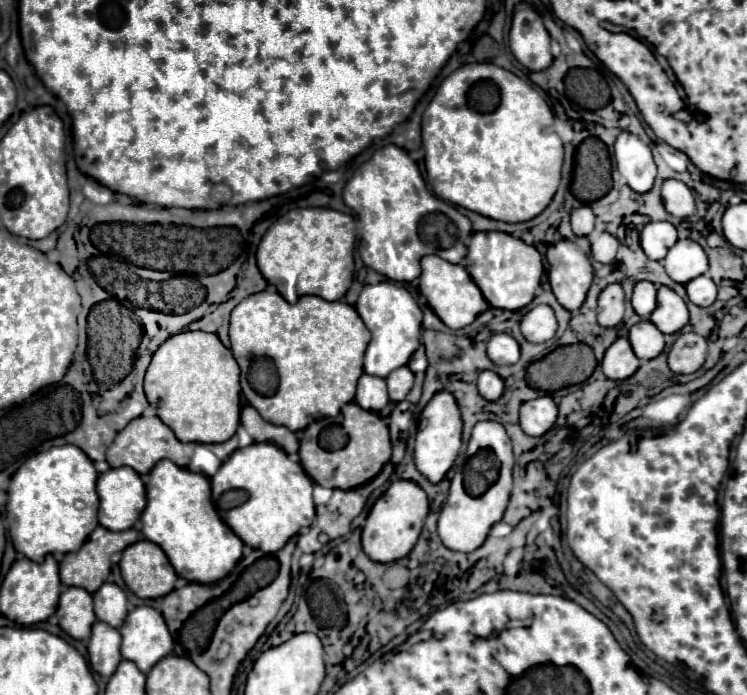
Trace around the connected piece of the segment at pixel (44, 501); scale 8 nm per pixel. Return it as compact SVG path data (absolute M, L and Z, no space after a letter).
M61 445L29 457L9 485L7 521L13 545L27 559L41 563L49 553L77 551L97 523L97 471L91 459L75 445Z

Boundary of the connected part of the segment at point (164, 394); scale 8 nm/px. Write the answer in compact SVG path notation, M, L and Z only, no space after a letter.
M183 331L169 337L153 355L153 361L145 375L145 395L151 407L157 411L157 417L173 429L179 441L197 441L197 443L223 443L233 437L239 425L239 365L229 349L225 349L217 335L203 331Z

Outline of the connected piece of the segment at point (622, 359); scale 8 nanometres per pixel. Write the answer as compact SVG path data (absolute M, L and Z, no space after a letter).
M619 337L605 353L601 367L607 379L611 381L623 381L629 379L639 369L639 359L635 357L629 341L625 337Z

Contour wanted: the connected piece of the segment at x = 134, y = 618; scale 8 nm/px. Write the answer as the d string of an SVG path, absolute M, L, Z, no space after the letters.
M135 607L119 627L119 633L123 637L123 659L133 661L141 673L147 673L157 661L173 651L173 637L167 623L153 607Z

